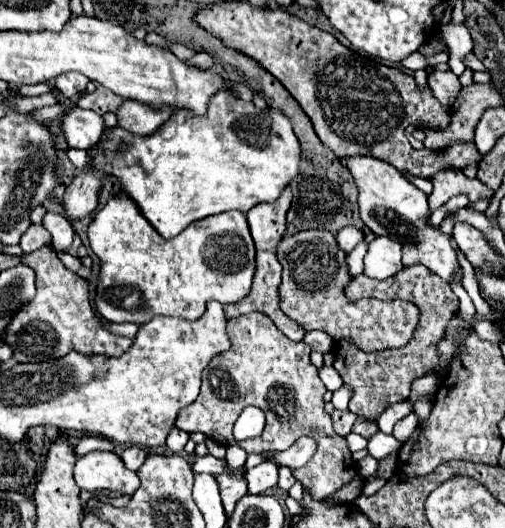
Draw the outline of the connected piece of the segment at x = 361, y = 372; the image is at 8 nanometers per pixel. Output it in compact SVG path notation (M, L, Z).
M413 265L405 267L401 273L377 281L369 279L365 275L353 277L351 283L345 289L349 299L361 299L361 297L375 297L381 301L413 301L419 309L419 323L415 327L415 333L411 341L399 349L383 349L377 353L361 353L355 345L349 345L347 341L341 341L335 351L335 363L333 367L339 371L343 381L353 387L353 397L349 401L349 411L357 417L363 417L367 421L377 421L377 417L391 407L393 403L405 401L411 395L411 385L417 377L423 377L425 373L433 371L437 365L437 343L445 335L445 327L453 313L459 309L459 301L455 293L451 291L449 283L445 283L441 277L431 273L425 265Z

